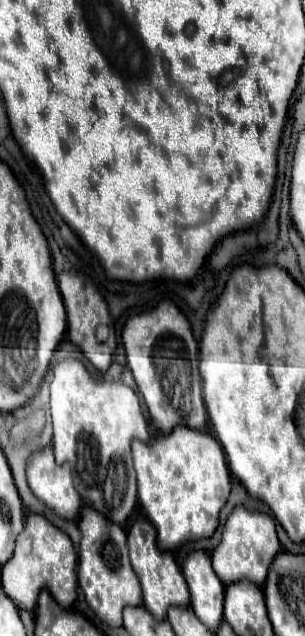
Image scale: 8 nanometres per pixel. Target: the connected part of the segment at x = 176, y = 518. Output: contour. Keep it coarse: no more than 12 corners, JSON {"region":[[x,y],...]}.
{"region":[[212,434],[132,440],[138,500],[170,552],[230,494]]}

